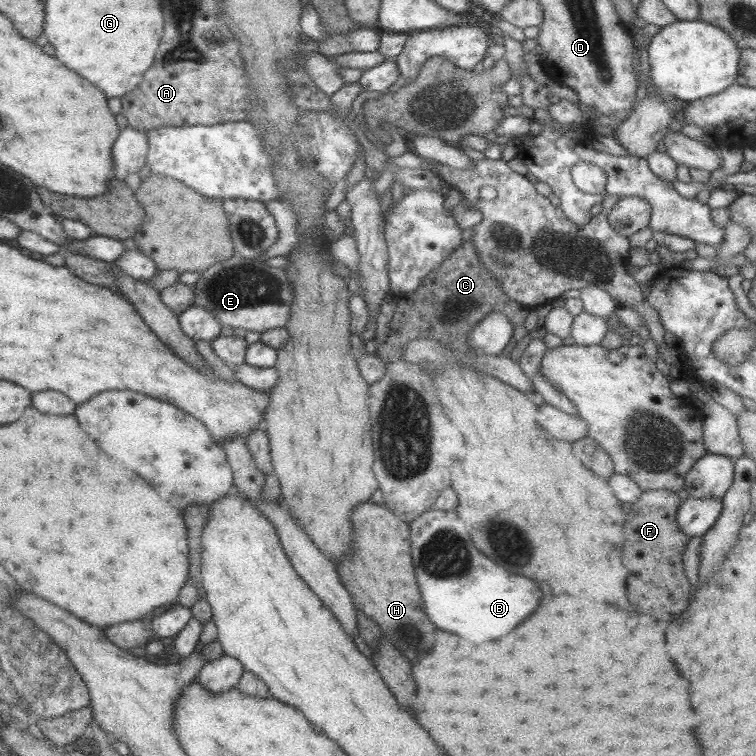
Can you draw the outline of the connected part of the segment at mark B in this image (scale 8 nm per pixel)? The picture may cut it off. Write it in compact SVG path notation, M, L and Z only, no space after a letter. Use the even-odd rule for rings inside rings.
M431 508L408 526L413 574L424 613L435 628L477 644L481 640L501 638L537 606L539 588L525 576L509 574L477 552L455 511Z

